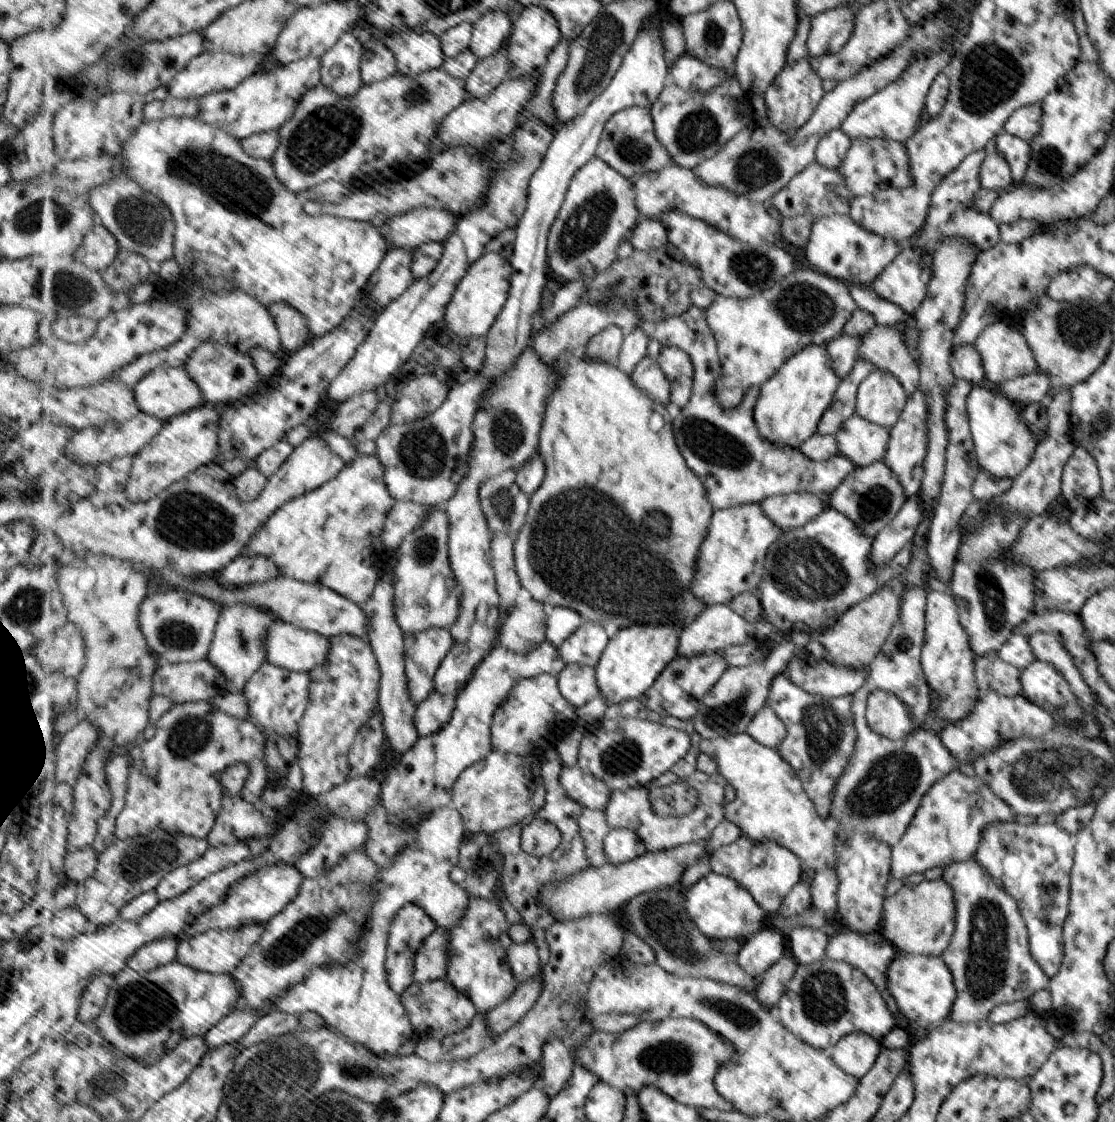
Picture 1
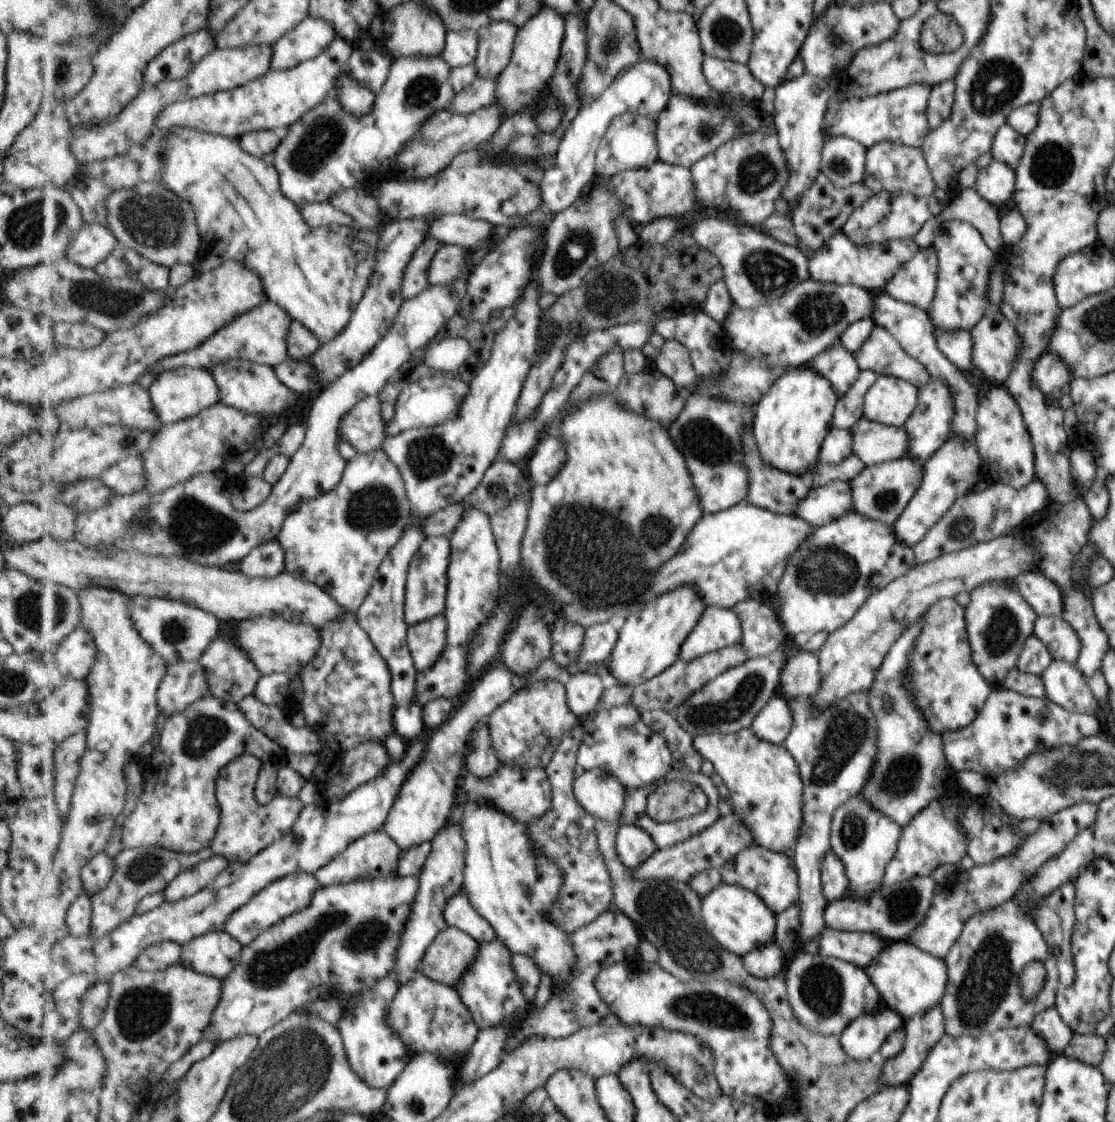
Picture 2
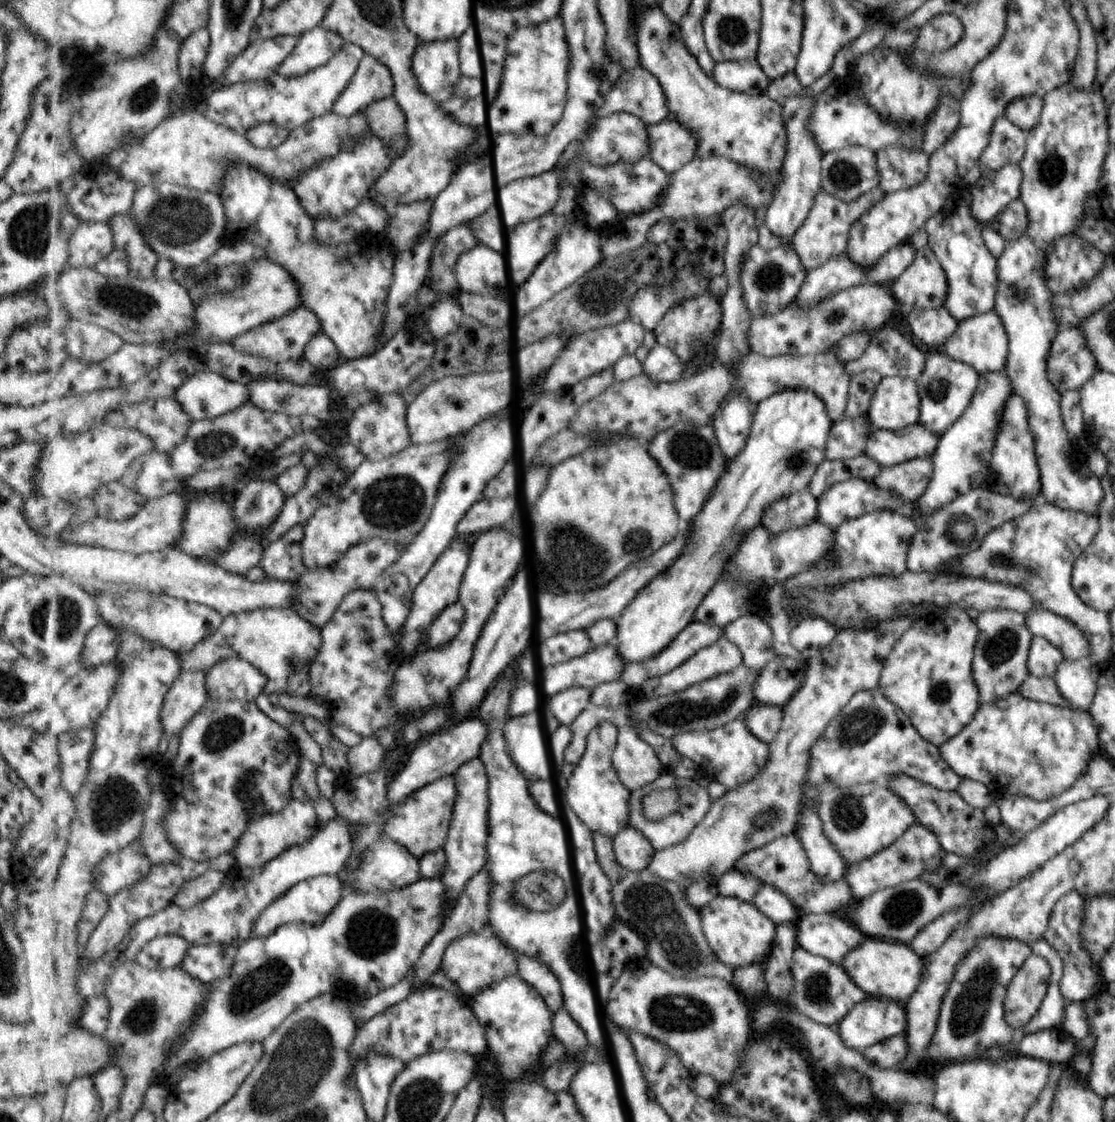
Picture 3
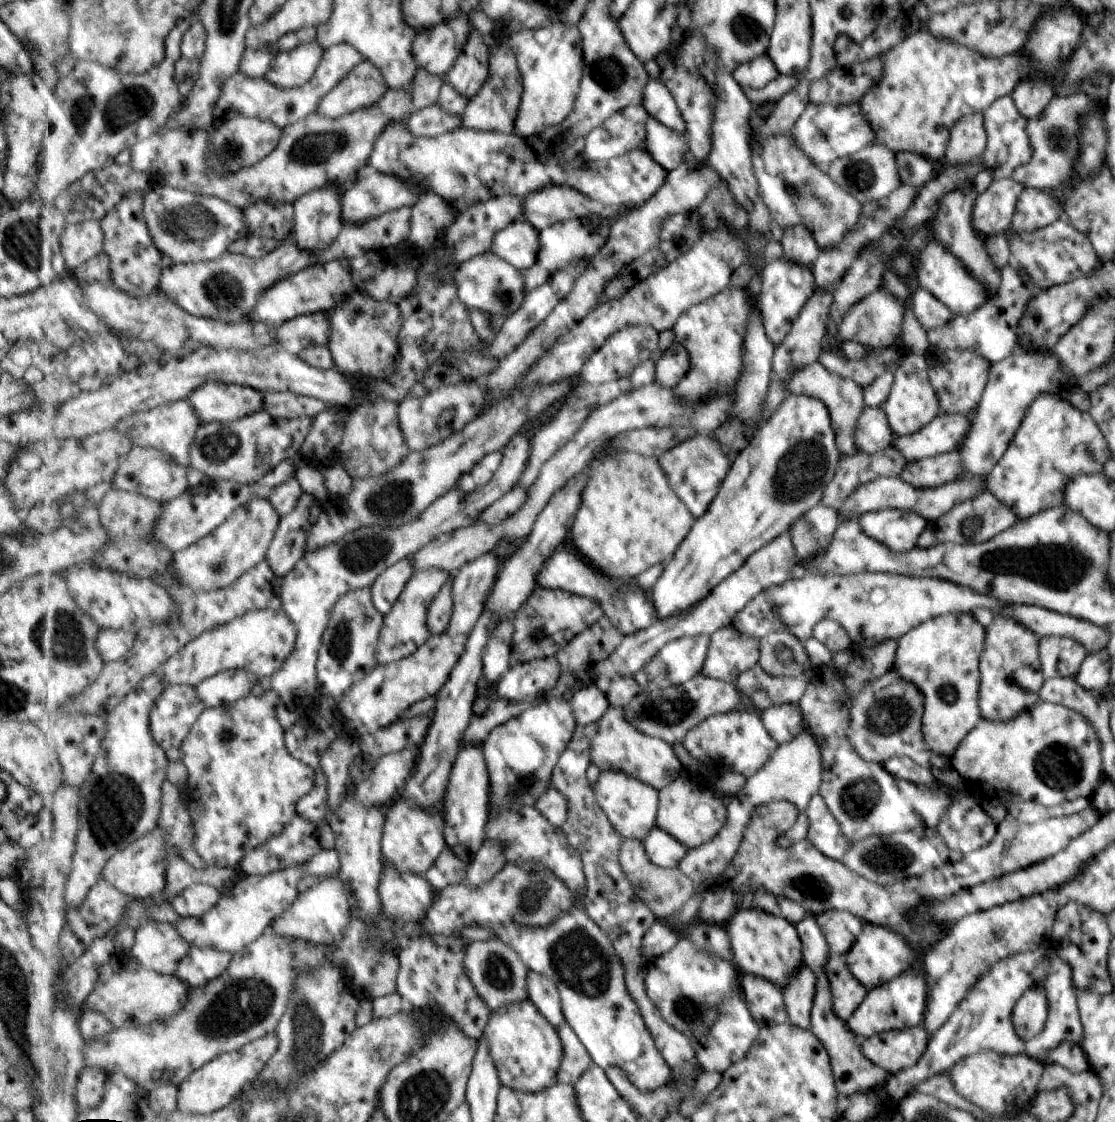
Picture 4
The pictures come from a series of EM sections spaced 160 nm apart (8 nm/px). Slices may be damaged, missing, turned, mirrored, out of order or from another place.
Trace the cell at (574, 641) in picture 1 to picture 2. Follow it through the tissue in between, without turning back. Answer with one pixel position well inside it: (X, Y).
(601, 641)

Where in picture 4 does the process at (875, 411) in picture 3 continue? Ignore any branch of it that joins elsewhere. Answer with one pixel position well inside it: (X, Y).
(913, 403)

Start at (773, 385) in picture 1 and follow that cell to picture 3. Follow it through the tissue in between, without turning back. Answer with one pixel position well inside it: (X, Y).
(786, 444)

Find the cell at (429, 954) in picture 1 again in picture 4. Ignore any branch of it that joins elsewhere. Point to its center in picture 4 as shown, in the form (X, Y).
(501, 978)

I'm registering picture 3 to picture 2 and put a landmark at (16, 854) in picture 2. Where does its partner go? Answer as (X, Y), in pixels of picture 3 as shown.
(18, 854)

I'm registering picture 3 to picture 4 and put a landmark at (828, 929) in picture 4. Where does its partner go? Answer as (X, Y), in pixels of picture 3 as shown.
(818, 930)

